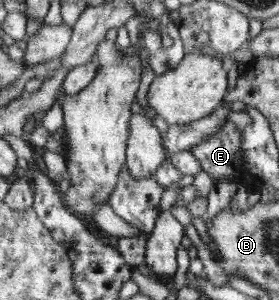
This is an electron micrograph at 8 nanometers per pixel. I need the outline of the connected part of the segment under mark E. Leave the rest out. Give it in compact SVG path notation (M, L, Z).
M224 120L218 132L212 132L190 151L200 171L210 176L214 184L230 181L238 190L240 185L250 186L255 181L250 178L245 152L241 149L241 131L230 121Z

